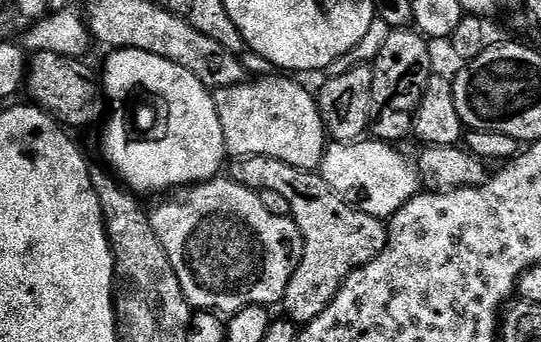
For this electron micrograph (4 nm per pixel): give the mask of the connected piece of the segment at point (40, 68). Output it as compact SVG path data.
M38 51L31 56L28 65L26 91L32 94L31 102L68 129L99 124L106 115L106 100L97 72L95 75L84 62L80 57Z

